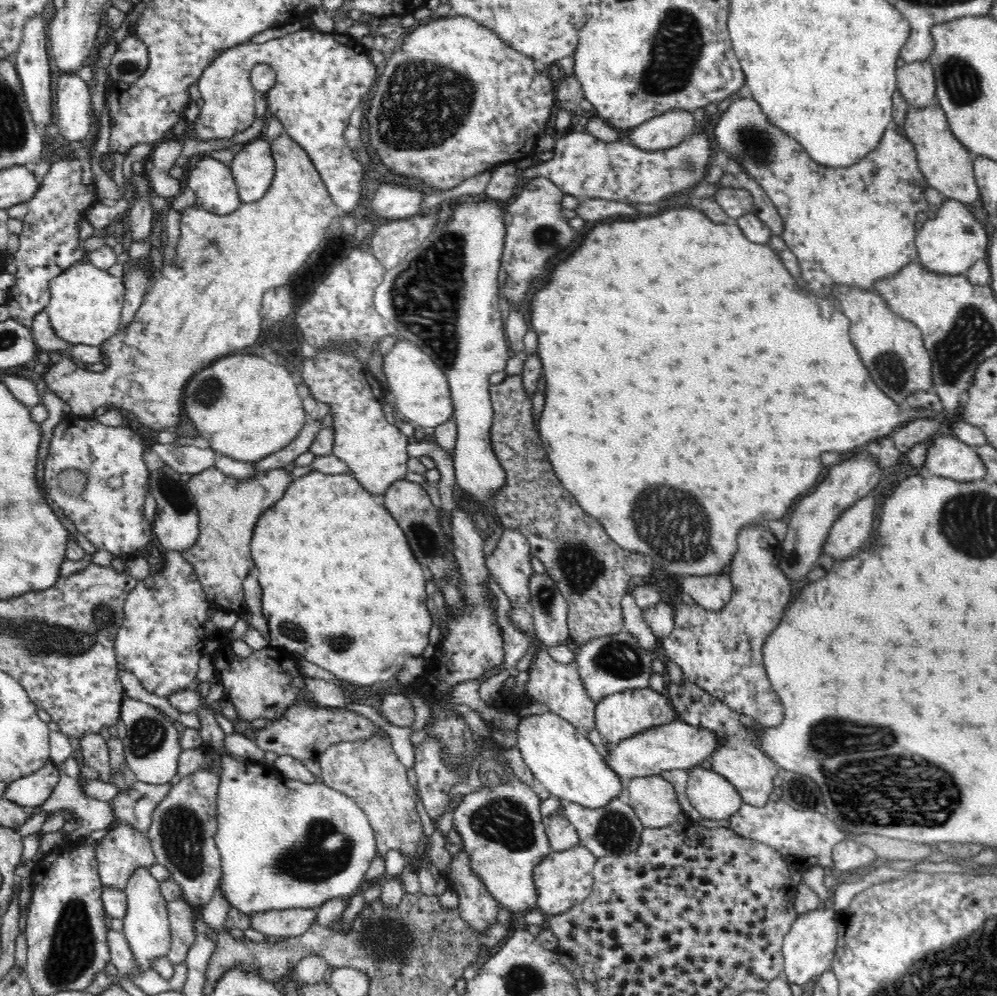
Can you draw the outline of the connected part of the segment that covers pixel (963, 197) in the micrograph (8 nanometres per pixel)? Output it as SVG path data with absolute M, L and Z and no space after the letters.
M938 104L924 108L909 106L902 131L914 145L919 169L930 187L936 188L947 198L955 198L965 206L972 204L981 207L979 188L973 171L973 155L954 136L946 119L946 113Z

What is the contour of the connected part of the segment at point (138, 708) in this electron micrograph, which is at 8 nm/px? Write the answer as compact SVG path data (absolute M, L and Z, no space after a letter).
M124 694L120 706L121 739L124 745L124 757L130 772L137 780L146 784L166 784L178 772L178 758L182 748L178 741L179 734L172 719L156 707L132 699Z

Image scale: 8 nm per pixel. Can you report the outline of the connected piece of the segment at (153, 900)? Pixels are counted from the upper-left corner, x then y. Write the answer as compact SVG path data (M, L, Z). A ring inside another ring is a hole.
M138 866L135 874L128 880L126 894L126 916L123 918L123 933L134 953L139 973L154 970L154 962L166 959L171 950L170 921L168 921L167 900L162 897L159 882L150 875L148 868Z

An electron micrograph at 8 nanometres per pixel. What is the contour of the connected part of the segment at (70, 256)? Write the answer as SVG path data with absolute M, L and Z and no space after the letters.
M93 129L88 142L68 144L68 153L58 154L51 163L35 195L27 201L28 214L23 218L19 236L19 249L13 254L16 265L15 287L5 302L11 318L32 332L32 322L38 312L43 312L50 302L49 284L73 264L84 260L86 251L80 245L78 222L84 212L98 202L94 173L91 171L90 145L98 140L100 129Z

